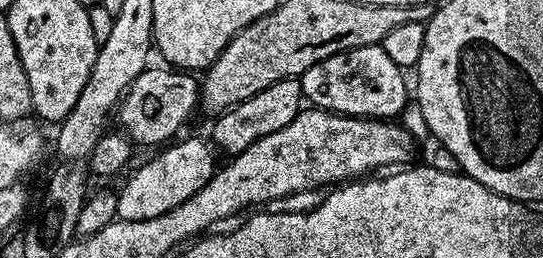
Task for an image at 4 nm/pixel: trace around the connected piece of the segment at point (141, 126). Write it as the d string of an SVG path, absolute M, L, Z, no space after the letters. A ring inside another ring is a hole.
M150 66L142 71L130 84L116 109L116 120L118 118L121 124L119 127L125 135L138 144L158 144L152 147L163 145L177 137L177 132L185 126L186 119L193 114L194 108L196 112L200 104L200 84L197 79L190 77L193 75L189 71L161 67Z

